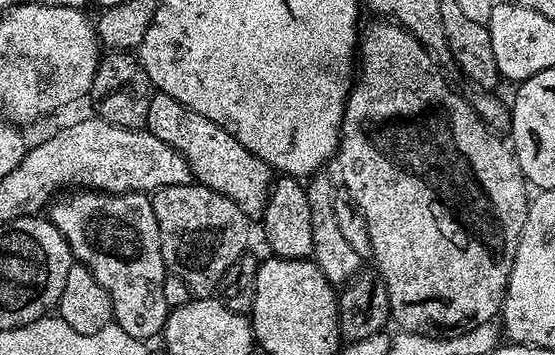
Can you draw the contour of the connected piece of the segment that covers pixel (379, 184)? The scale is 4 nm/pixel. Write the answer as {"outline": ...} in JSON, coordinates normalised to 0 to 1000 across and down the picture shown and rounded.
{"outline":[[[697,54],[685,62],[685,70],[668,70],[663,82],[659,73],[650,93],[643,141],[643,214],[625,273],[618,344],[611,361],[607,456],[611,454],[611,487],[618,496],[614,521],[629,538],[650,606],[658,606],[658,628],[665,645],[668,724],[677,746],[674,755],[694,797],[701,831],[705,904],[719,913],[717,924],[730,938],[757,938],[762,949],[827,949],[838,932],[852,932],[852,921],[881,910],[901,890],[917,808],[917,775],[924,763],[924,741],[932,718],[932,685],[946,639],[953,524],[915,400],[908,389],[905,397],[899,389],[905,383],[894,380],[872,352],[840,270],[832,273],[831,265],[818,262],[811,234],[795,208],[784,206],[787,175],[764,127],[735,82],[724,82],[721,70]]]}

